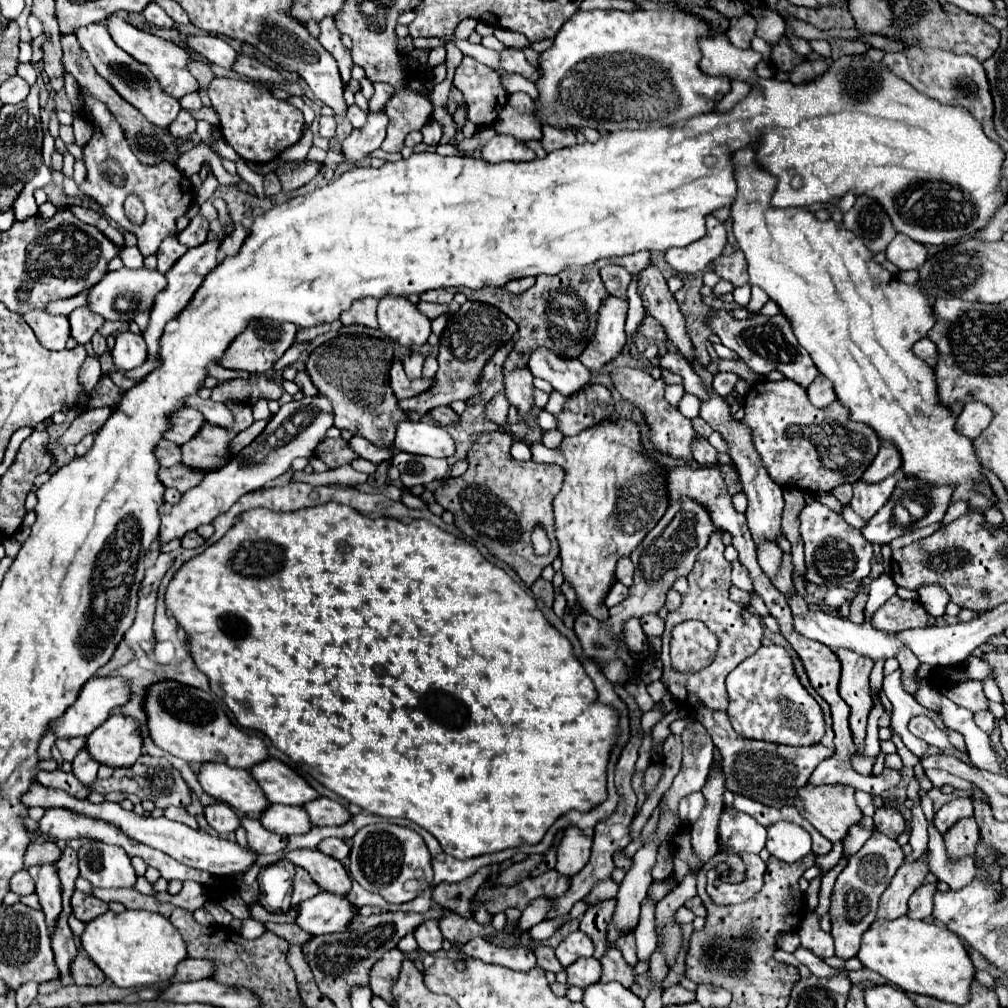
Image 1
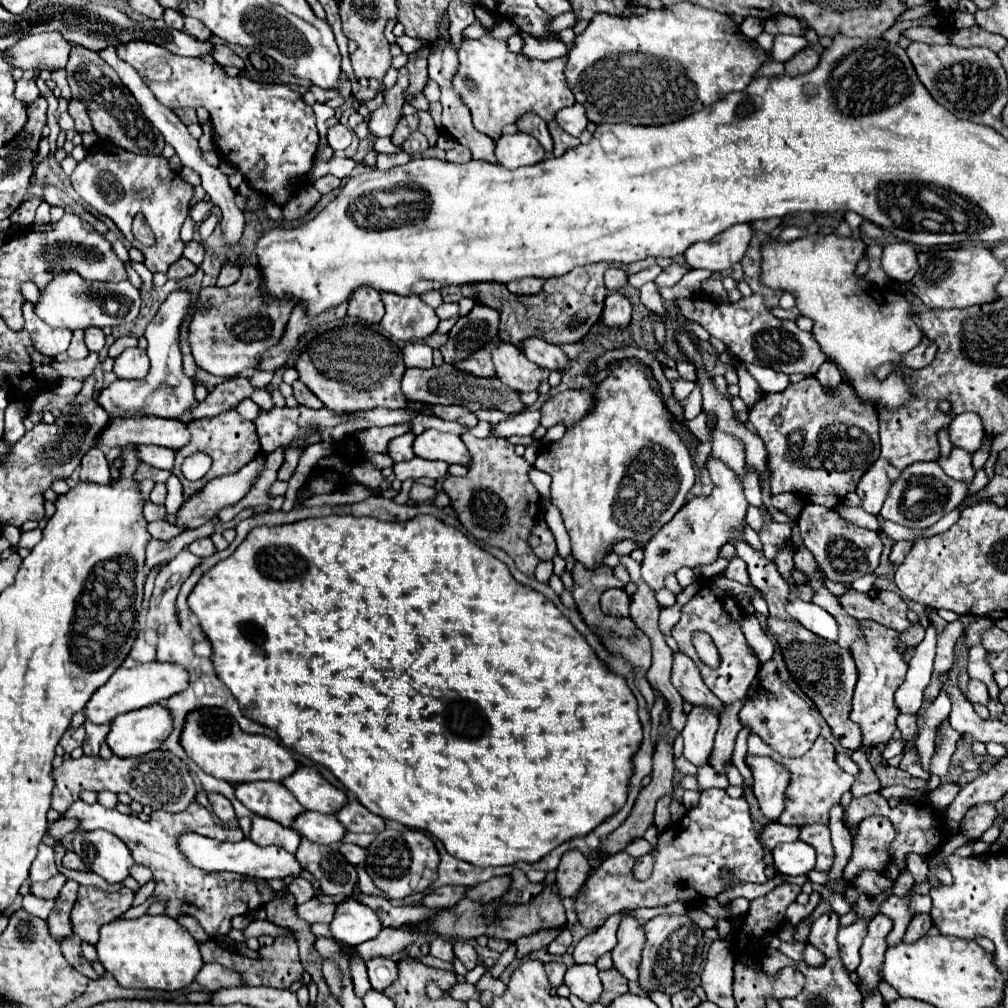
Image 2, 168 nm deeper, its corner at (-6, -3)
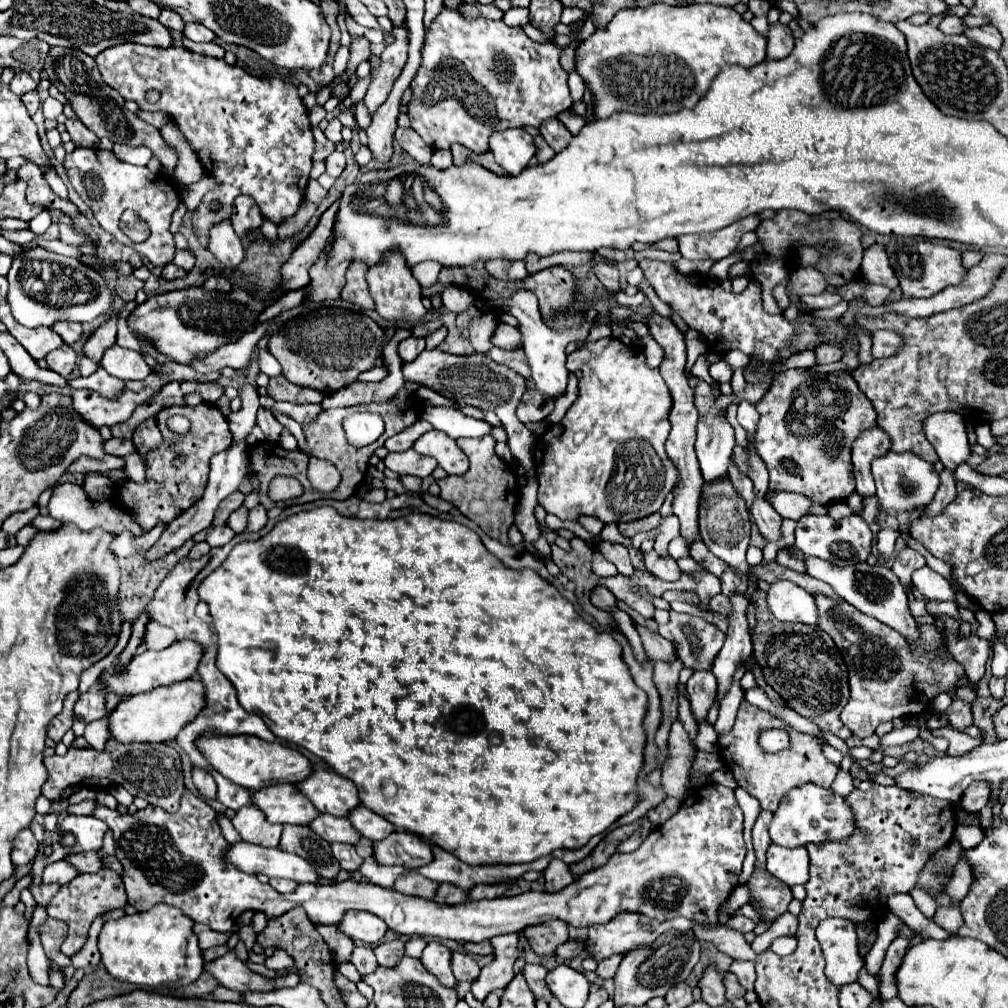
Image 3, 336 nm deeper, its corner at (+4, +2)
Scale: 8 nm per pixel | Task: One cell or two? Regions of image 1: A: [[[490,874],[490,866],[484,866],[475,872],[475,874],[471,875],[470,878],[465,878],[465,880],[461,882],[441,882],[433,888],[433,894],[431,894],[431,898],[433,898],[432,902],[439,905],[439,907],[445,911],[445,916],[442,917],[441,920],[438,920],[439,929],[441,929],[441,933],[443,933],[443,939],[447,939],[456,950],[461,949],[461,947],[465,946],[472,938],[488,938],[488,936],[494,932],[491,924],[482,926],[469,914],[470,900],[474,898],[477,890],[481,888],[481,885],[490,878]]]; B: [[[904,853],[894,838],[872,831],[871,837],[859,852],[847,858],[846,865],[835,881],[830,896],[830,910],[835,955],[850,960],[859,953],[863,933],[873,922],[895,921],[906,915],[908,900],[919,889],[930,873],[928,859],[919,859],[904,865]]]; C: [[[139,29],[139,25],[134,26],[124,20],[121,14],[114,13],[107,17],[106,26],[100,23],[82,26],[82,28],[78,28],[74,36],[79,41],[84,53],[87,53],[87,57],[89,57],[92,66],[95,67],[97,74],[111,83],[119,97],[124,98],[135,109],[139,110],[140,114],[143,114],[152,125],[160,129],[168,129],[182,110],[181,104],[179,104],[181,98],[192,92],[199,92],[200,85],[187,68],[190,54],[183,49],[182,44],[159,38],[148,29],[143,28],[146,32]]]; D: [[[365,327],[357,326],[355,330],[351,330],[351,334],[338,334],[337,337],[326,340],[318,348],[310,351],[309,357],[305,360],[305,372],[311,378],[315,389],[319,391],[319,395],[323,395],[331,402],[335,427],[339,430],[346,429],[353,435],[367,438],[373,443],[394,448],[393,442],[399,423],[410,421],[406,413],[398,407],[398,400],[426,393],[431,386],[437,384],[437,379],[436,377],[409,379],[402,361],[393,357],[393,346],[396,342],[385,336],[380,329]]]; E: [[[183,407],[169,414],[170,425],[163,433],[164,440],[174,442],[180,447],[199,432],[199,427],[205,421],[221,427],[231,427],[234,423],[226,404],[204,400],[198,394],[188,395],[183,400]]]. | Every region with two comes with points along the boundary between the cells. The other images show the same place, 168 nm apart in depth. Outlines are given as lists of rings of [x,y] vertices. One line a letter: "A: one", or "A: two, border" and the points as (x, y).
A: two, border (445, 912), (450, 910), (465, 918), (469, 914)
B: two, border (903, 865), (892, 876), (878, 899), (875, 910), (875, 917), (877, 919)
C: two, border (106, 26), (112, 41), (136, 61), (141, 62), (154, 75), (159, 88), (178, 101)
D: two, border (394, 359), (389, 369), (389, 384), (398, 399)
E: two, border (184, 407), (189, 406), (196, 409), (206, 420)

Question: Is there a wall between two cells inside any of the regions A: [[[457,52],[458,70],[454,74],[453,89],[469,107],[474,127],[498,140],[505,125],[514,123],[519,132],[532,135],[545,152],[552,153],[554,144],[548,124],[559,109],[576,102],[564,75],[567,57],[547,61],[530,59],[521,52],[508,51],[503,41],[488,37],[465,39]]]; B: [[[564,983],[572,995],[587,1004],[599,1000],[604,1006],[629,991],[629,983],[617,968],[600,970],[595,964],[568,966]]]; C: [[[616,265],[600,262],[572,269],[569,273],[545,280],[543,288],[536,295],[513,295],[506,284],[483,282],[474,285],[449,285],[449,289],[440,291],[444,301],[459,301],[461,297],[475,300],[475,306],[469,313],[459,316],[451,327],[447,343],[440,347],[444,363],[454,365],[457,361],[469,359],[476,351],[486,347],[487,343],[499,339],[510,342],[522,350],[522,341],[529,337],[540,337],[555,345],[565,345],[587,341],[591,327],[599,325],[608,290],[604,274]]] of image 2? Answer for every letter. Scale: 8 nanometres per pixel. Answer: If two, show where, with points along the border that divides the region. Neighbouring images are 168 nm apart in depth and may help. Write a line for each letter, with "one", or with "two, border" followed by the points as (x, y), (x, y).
A: two, border (513, 122), (525, 112), (533, 111), (547, 124)
B: two, border (599, 969), (598, 977), (602, 990), (598, 999)
C: two, border (476, 303), (486, 304), (497, 311), (499, 316), (498, 338)

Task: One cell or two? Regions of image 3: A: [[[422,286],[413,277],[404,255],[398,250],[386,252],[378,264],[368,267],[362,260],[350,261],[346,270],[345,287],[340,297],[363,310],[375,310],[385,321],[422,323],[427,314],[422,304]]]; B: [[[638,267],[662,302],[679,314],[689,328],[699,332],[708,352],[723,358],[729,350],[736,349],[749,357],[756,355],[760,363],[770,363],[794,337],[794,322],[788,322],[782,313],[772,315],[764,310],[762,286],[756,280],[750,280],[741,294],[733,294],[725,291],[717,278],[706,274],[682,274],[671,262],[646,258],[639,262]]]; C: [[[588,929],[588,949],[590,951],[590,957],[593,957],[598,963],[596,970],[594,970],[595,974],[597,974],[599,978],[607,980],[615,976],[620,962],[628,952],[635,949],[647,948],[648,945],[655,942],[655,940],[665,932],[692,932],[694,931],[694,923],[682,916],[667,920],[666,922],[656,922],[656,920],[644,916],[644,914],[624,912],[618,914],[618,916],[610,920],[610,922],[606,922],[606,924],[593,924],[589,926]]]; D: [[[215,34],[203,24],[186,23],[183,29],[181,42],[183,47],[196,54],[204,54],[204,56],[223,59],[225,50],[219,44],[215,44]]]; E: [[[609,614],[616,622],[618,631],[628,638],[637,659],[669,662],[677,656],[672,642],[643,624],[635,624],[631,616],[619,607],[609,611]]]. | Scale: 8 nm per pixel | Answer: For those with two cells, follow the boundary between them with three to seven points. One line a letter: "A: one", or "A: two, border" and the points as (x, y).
A: two, border (368, 267), (365, 281), (374, 308)
B: one
C: two, border (622, 957), (619, 954), (613, 954), (597, 962)
D: two, border (183, 35), (193, 41), (212, 42)
E: two, border (634, 623), (643, 651), (648, 658)

